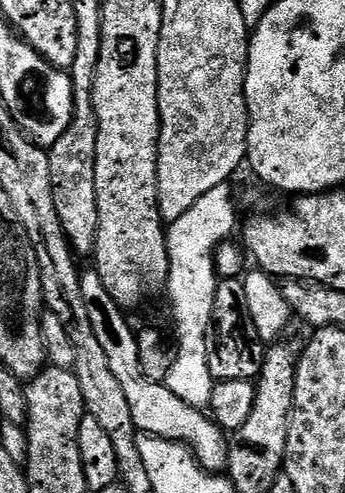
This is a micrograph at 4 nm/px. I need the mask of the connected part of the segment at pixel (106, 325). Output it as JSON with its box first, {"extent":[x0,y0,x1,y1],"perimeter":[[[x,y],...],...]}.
{"extent":[80,269,230,473],"perimeter":[[[96,269],[83,270],[80,289],[84,293],[84,306],[88,309],[88,317],[92,321],[92,330],[96,332],[96,338],[100,340],[100,346],[104,349],[104,354],[108,356],[108,365],[115,375],[116,381],[120,381],[125,395],[128,396],[128,409],[132,409],[132,421],[138,426],[139,432],[144,435],[153,435],[156,439],[171,439],[173,443],[185,443],[194,452],[199,467],[211,473],[222,473],[227,470],[230,461],[230,449],[227,436],[221,427],[214,422],[213,418],[205,410],[184,405],[172,389],[168,389],[165,383],[151,383],[148,377],[140,369],[138,360],[138,336],[135,328],[130,328],[130,323],[126,320],[127,312],[116,301],[112,301],[112,293],[104,289],[104,281],[100,281],[100,273]]]}

